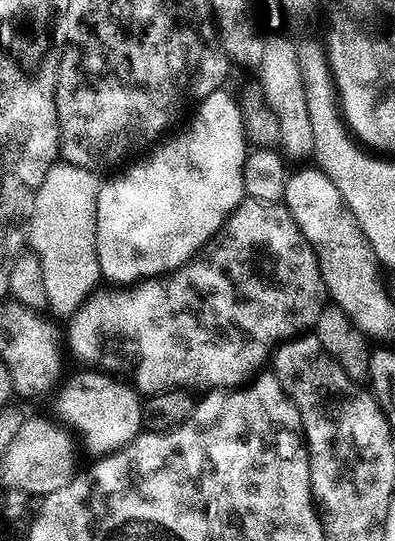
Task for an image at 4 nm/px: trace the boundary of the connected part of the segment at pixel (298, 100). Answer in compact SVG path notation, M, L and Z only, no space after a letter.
M269 37L262 48L262 60L258 67L258 81L266 104L278 116L280 133L279 149L285 159L313 157L314 128L310 128L310 108L306 108L306 88L302 80L302 68L298 68L298 52L291 37Z

